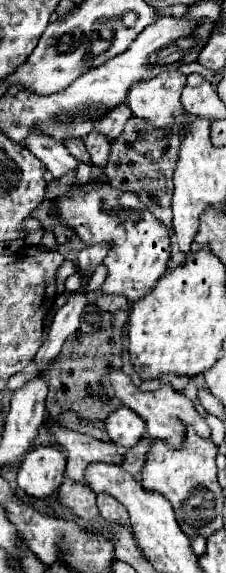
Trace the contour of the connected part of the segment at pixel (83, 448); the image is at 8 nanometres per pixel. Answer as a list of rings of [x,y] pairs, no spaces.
[[[46,422],[48,430],[56,438],[56,442],[64,448],[68,454],[68,464],[66,464],[66,478],[82,482],[84,468],[90,462],[114,462],[120,464],[124,450],[116,444],[108,444],[102,440],[96,440],[88,434],[80,434],[78,430],[66,428],[60,422]]]

